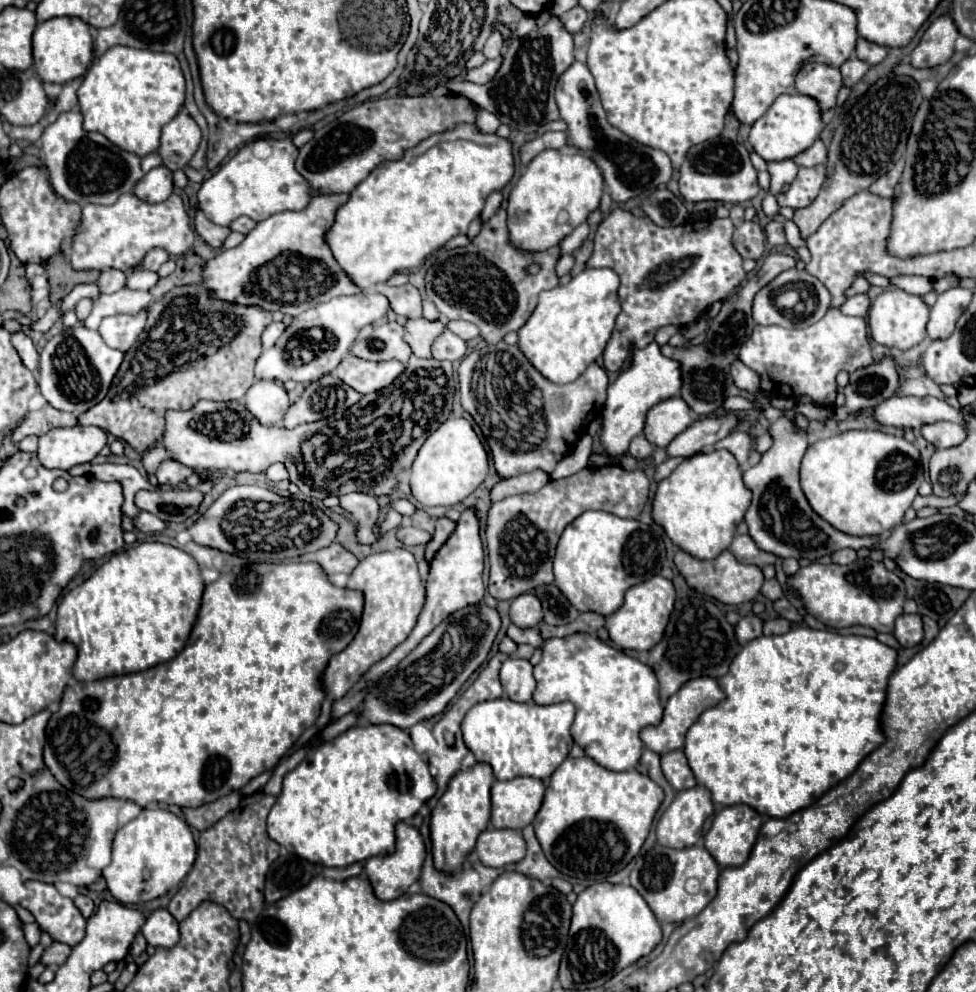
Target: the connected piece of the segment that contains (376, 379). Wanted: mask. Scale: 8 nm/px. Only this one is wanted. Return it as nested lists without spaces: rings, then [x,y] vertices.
[[[347,354],[341,364],[337,366],[335,374],[355,388],[361,394],[371,394],[377,390],[387,388],[399,374],[405,372],[405,364],[399,360],[389,362],[369,362],[363,358],[357,358],[353,354]]]

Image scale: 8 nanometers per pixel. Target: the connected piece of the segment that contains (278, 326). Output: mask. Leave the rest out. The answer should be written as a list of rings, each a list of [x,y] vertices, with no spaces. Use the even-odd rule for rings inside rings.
[[[273,321],[269,326],[263,331],[261,342],[263,347],[271,347],[282,335],[286,328],[283,322]]]

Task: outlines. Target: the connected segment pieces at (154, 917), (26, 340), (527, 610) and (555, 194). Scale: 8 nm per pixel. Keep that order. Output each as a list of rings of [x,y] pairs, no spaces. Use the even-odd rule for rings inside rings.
[[[159,908],[147,916],[141,934],[145,936],[147,944],[155,948],[171,948],[179,942],[179,922],[169,914],[169,910]]]
[[[13,332],[13,334],[11,334],[11,344],[13,344],[15,350],[19,352],[23,364],[25,364],[31,372],[37,372],[37,368],[39,368],[39,352],[37,352],[33,340],[31,340],[25,332]]]
[[[521,594],[511,602],[511,622],[519,628],[535,628],[543,620],[541,602],[535,594]]]
[[[543,150],[537,158],[531,160],[531,164],[527,166],[523,176],[511,190],[509,206],[507,206],[507,214],[509,214],[507,224],[511,230],[511,242],[515,242],[515,246],[523,246],[523,250],[531,250],[531,252],[547,250],[547,246],[557,246],[575,226],[583,224],[587,220],[587,216],[595,208],[599,208],[601,194],[603,194],[603,174],[589,156],[585,156],[581,152],[565,154],[561,150]]]

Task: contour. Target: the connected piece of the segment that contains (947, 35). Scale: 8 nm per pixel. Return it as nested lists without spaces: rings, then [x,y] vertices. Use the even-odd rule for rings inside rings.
[[[939,16],[921,36],[921,42],[911,52],[911,64],[915,68],[931,68],[945,64],[953,56],[953,44],[959,30],[951,16]]]

